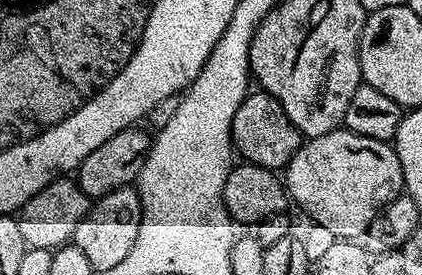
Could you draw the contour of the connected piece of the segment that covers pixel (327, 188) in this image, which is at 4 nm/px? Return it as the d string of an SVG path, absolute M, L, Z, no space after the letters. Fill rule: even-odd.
M337 130L328 132L325 136L305 139L287 164L287 172L286 192L291 203L293 200L314 223L321 224L332 238L363 237L370 222L395 196L401 195L404 187L402 166L398 162L395 147L389 141L366 138L362 134L347 130Z

